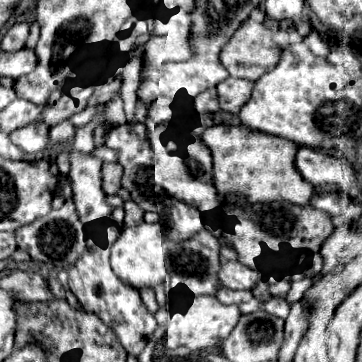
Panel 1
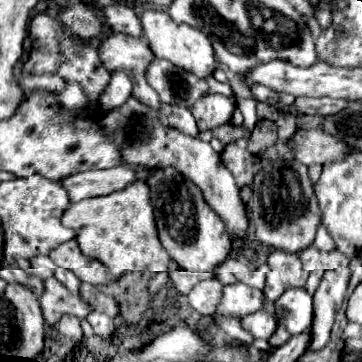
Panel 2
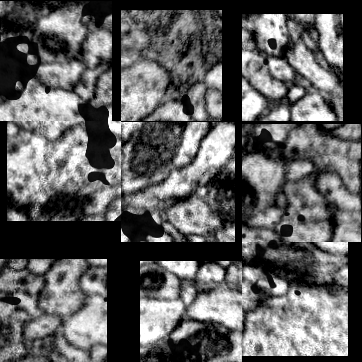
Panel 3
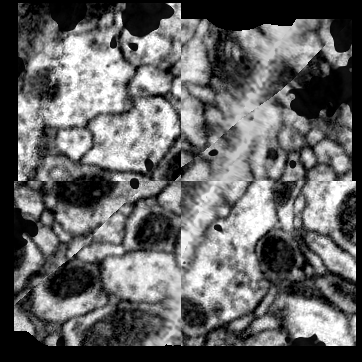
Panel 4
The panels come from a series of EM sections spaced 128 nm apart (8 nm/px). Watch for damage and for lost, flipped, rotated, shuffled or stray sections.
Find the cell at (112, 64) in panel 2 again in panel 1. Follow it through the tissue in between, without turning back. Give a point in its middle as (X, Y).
(235, 277)

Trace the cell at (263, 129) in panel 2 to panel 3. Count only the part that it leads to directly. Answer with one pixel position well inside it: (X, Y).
(238, 276)

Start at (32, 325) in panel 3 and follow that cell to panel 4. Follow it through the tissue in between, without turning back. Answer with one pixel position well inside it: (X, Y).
(92, 254)

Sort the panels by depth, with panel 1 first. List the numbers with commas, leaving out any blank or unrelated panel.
1, 4, 2, 3

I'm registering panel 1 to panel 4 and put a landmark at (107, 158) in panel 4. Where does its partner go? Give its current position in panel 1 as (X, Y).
(265, 176)

